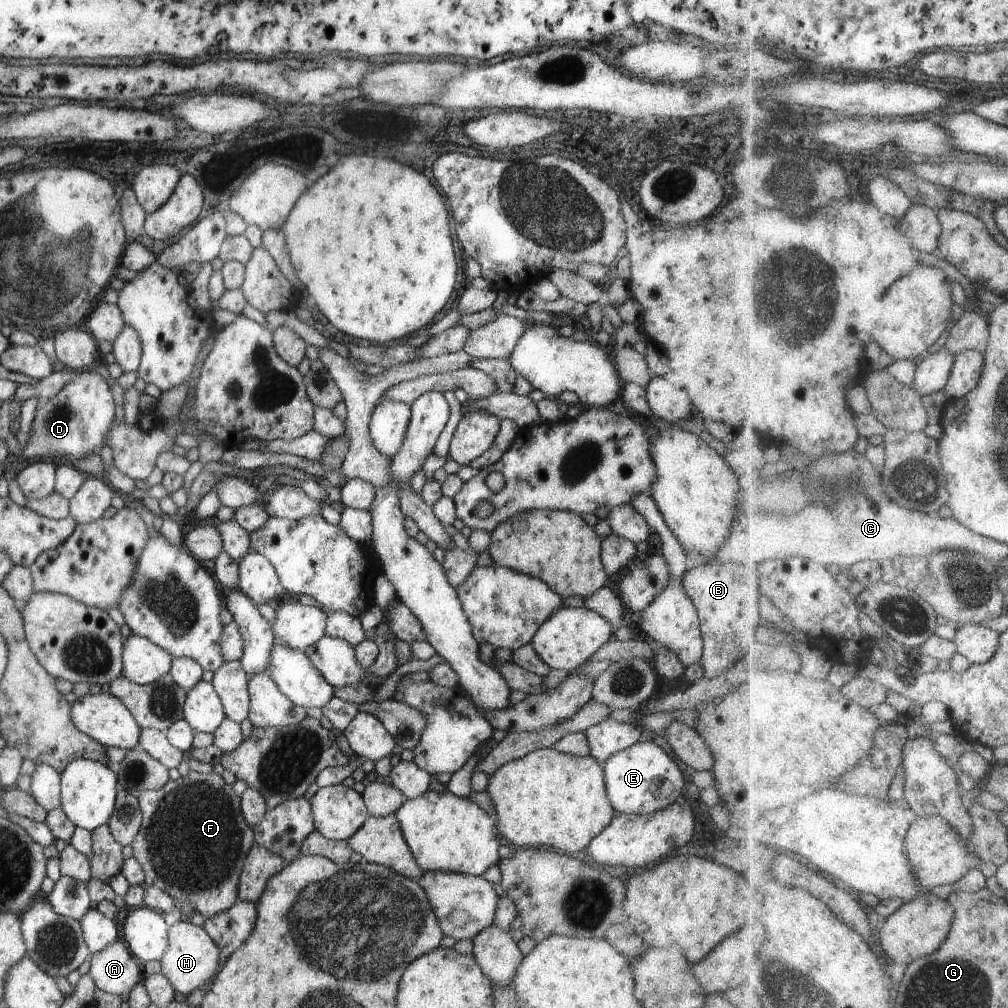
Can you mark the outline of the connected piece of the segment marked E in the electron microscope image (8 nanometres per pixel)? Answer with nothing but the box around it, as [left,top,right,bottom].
[601,741,686,814]

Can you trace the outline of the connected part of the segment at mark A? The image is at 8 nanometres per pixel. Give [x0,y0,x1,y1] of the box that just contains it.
[88,940,143,995]

